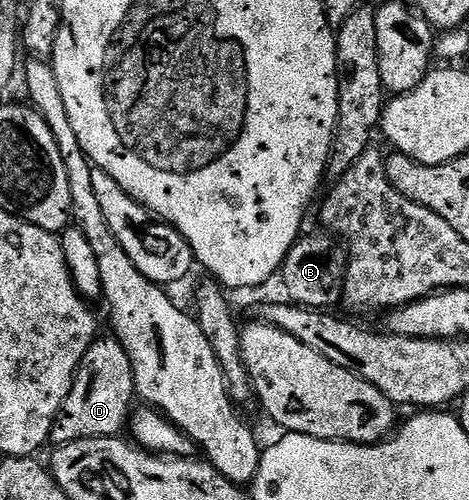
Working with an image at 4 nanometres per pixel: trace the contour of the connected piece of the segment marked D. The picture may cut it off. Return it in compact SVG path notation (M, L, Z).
M96 337L95 343L79 361L79 369L71 381L69 396L65 396L51 429L50 441L55 446L86 438L113 438L122 435L128 425L133 413L131 401L136 401L137 398L133 364L118 338L103 337Z

